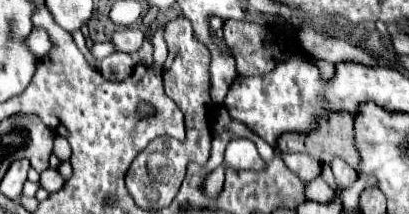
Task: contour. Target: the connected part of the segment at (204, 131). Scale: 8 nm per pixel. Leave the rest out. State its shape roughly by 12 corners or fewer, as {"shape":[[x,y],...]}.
{"shape":[[186,17],[168,21],[166,95],[186,123],[182,153],[210,159],[210,51]]}

